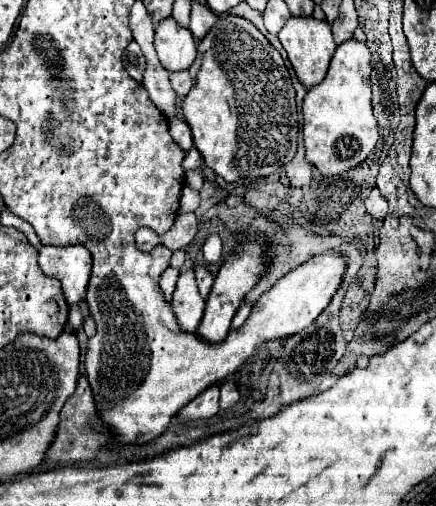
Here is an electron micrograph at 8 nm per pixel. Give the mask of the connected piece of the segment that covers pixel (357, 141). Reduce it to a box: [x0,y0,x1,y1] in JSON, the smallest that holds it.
[304,39,378,177]

